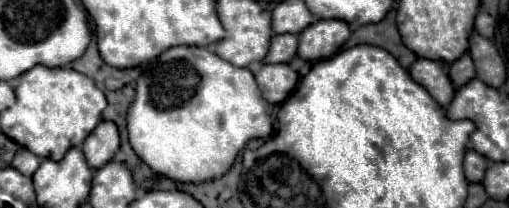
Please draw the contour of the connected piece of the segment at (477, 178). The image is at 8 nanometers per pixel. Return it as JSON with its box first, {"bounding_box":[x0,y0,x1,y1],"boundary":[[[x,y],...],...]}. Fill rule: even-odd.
{"bounding_box":[464,150,488,184],"boundary":[[[468,150],[466,152],[466,158],[464,158],[464,172],[466,172],[466,180],[472,182],[472,184],[480,184],[482,182],[482,176],[486,174],[486,168],[488,168],[488,160],[474,152],[474,150]]]}

